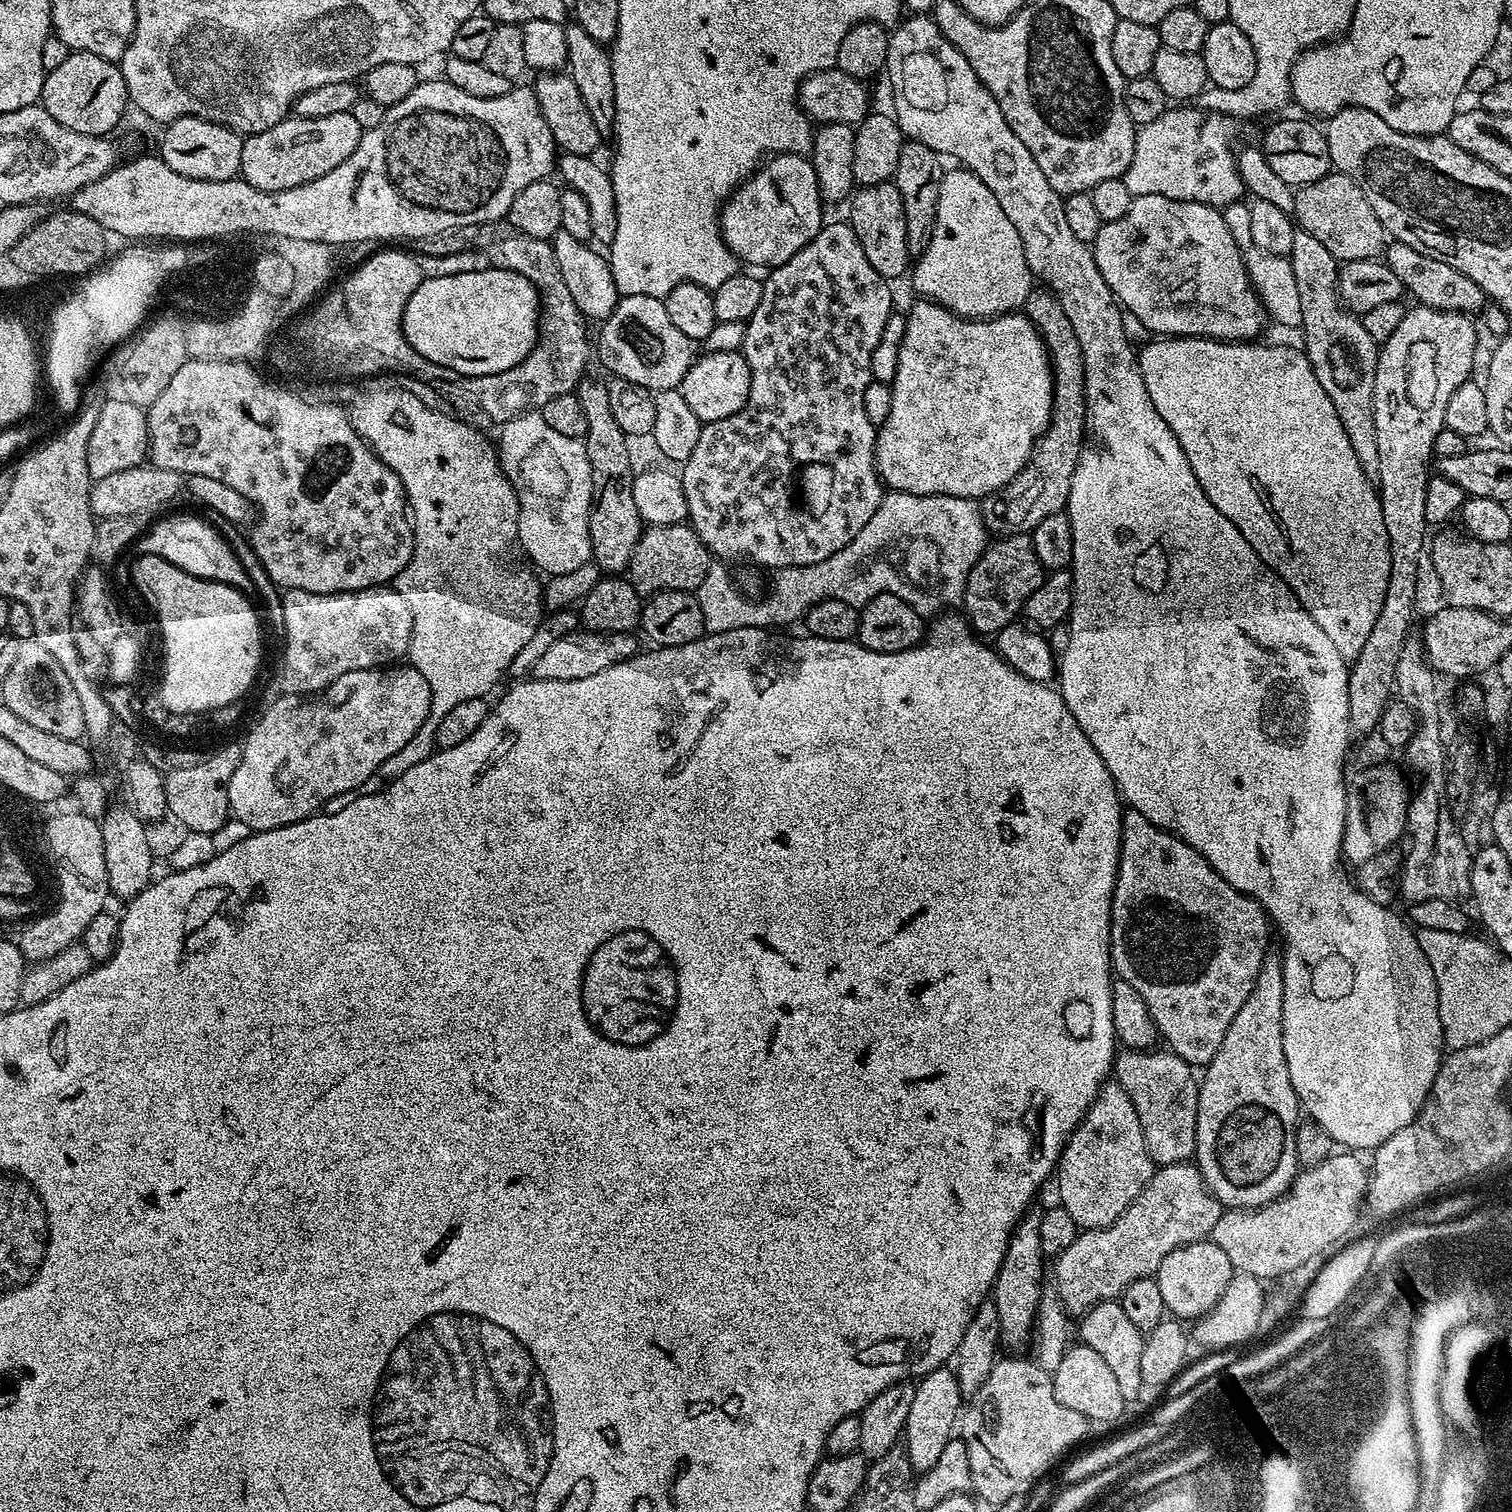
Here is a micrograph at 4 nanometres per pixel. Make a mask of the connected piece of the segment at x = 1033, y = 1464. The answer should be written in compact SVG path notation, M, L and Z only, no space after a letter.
M997 1359L990 1376L971 1397L970 1403L972 1405L969 1408L967 1405L963 1409L958 1432L966 1442L966 1454L970 1454L970 1474L975 1495L992 1506L1009 1502L1014 1494L1028 1496L1032 1488L1049 1475L1047 1472L1056 1463L1059 1465L1077 1447L1075 1444L1090 1428L1090 1421L1078 1414L1078 1410L1069 1410L1062 1406L1062 1402L1058 1402L1058 1398L1054 1398L1052 1374L1041 1368L1035 1359Z

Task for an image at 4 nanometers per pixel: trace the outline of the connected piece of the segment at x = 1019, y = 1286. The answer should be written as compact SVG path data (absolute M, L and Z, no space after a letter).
M1045 1186L1038 1193L1039 1206L1033 1206L1025 1212L1015 1228L1008 1243L1006 1254L1002 1258L1002 1266L996 1275L994 1285L994 1301L998 1310L998 1326L1000 1327L1001 1345L1008 1348L1024 1348L1033 1343L1036 1315L1040 1309L1040 1301L1044 1288L1044 1263L1046 1257L1042 1250L1042 1241L1038 1226L1042 1226L1044 1209L1053 1207L1058 1192L1055 1187Z

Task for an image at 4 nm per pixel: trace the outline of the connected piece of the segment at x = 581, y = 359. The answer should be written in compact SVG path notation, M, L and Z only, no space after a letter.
M548 260L546 304L548 316L556 316L556 328L548 328L548 340L544 340L544 344L536 343L530 355L510 371L467 381L472 391L476 392L480 388L480 397L474 402L475 407L487 412L494 424L503 424L527 412L539 411L554 398L571 395L585 375L584 368L590 358L588 319L578 310L570 290L556 284L556 272L561 272L556 267L558 264Z

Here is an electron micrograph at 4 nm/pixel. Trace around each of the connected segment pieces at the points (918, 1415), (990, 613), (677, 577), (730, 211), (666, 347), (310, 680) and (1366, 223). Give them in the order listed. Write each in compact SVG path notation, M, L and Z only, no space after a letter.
M951 1367L935 1368L930 1374L919 1377L914 1387L914 1402L910 1402L910 1418L906 1418L902 1447L908 1453L913 1473L924 1473L936 1462L946 1447L946 1442L954 1439L958 1428L958 1417L962 1412L962 1395L958 1378Z
M1031 535L993 539L978 562L974 562L974 570L970 570L966 578L963 615L977 633L998 633L1023 613L1025 602L1030 594L1034 594L1034 590L1038 590L1038 586L1042 586L1045 575L1046 569L1038 562L1038 554L1034 554Z
M687 522L648 526L641 531L638 546L634 546L626 576L641 598L651 598L656 592L670 590L696 592L708 577L704 570L704 553L707 551L708 547L704 545L702 538L698 538L698 534Z
M782 152L765 159L720 209L720 234L737 261L771 270L790 262L826 223L818 178L811 159Z
M621 296L618 306L603 321L601 328L604 329L600 332L600 360L612 371L613 377L646 386L654 394L679 389L694 359L694 341L670 322L670 314L666 314L661 297Z
M392 586L363 588L357 592L314 594L289 588L284 596L284 684L292 694L319 694L350 670L382 668L408 655L412 637L412 611L404 595Z
M1333 170L1318 178L1318 182L1303 185L1295 195L1295 223L1318 238L1337 262L1374 260L1385 251L1386 233L1382 222L1354 178Z

